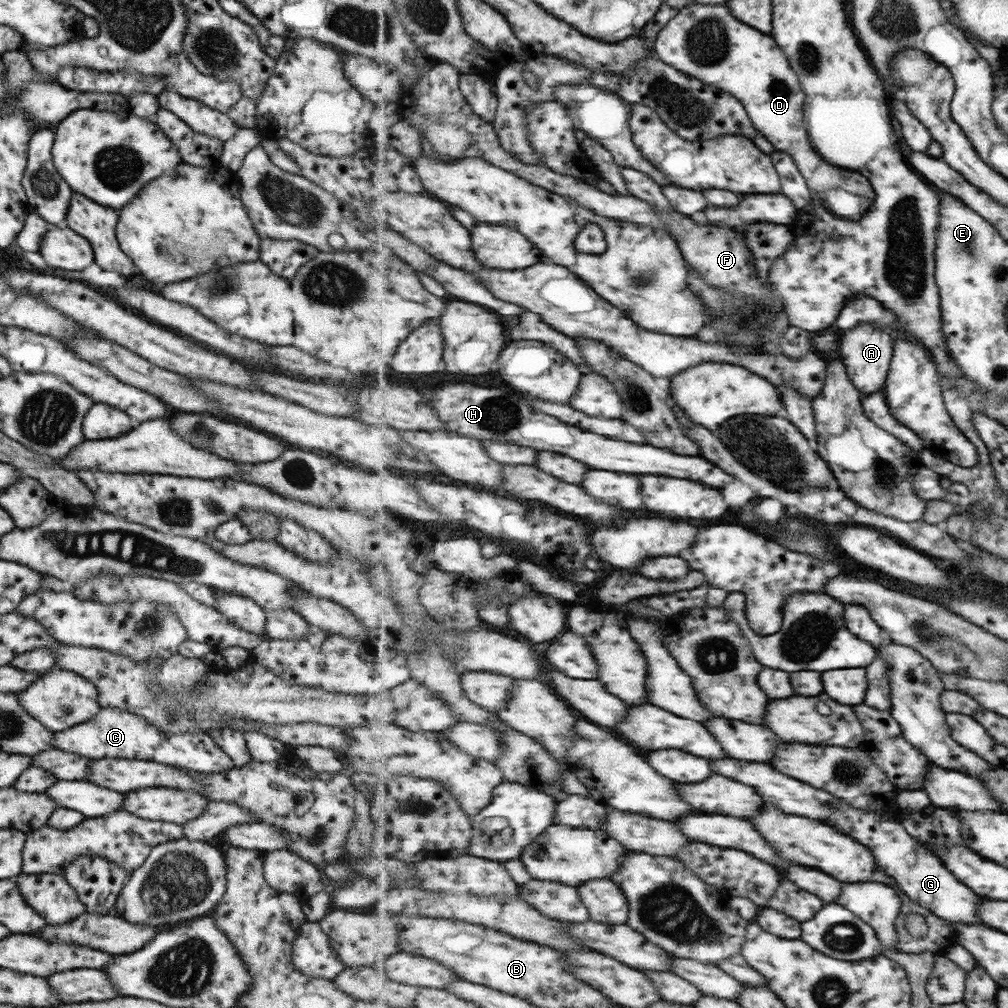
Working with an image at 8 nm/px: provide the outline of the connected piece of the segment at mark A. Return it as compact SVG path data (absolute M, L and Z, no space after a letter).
M862 324L852 330L844 330L841 355L852 383L863 396L880 392L886 387L892 368L894 355L893 338L889 336L889 328L881 328L878 324Z

